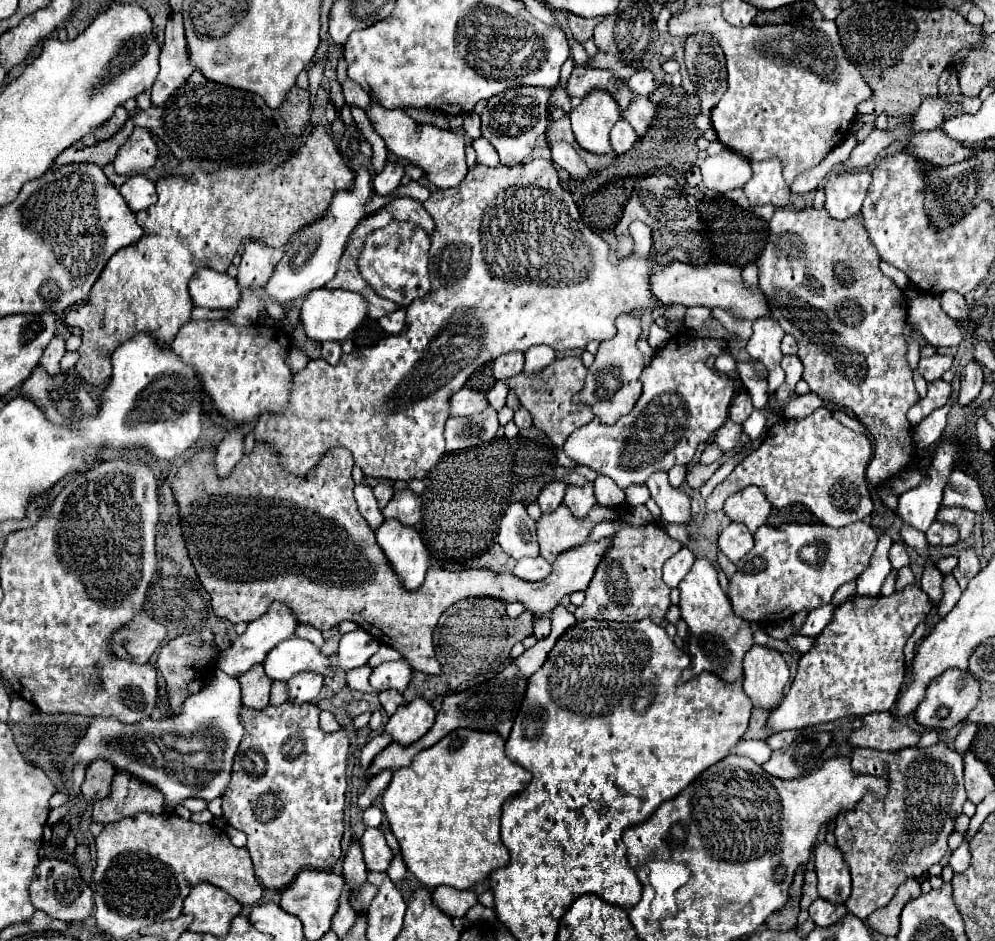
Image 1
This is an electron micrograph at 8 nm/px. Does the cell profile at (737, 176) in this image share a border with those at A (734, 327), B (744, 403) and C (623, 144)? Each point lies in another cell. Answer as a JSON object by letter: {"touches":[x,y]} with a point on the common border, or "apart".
{"A":"apart","B":"apart","C":"apart"}

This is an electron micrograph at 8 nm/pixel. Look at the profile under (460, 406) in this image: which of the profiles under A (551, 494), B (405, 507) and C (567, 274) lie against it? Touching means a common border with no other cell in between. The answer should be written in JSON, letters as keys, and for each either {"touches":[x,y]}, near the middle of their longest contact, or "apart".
{"A":"apart","B":"apart","C":{"touches":[450,398]}}

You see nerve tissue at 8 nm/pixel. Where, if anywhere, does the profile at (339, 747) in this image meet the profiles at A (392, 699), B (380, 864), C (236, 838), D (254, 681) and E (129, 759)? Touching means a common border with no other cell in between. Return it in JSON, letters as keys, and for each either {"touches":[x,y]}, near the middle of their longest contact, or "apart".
{"A":"apart","B":"apart","C":{"touches":[241,831]},"D":{"touches":[255,709]},"E":{"touches":[237,750]}}

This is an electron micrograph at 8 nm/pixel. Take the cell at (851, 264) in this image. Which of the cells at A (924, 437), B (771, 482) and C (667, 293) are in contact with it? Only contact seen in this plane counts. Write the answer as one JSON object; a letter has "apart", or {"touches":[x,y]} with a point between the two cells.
{"A":{"touches":[912,438]},"B":{"touches":[871,457]},"C":{"touches":[766,299]}}

